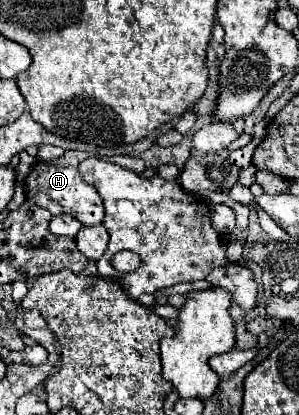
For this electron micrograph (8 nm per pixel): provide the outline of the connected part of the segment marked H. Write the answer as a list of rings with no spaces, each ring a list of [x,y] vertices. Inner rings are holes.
[[[67,151],[63,157],[53,159],[53,161],[37,161],[33,171],[25,179],[25,197],[27,201],[45,207],[51,211],[51,215],[73,215],[77,221],[83,225],[99,225],[103,221],[103,201],[99,193],[95,191],[93,185],[85,183],[79,175],[79,163],[94,154],[88,154],[83,151]]]

